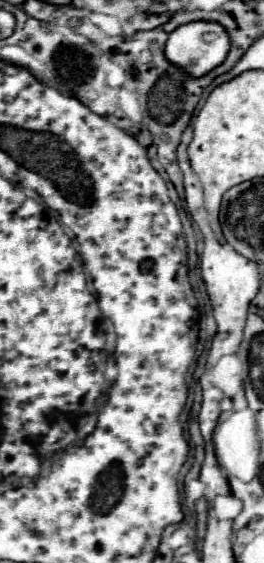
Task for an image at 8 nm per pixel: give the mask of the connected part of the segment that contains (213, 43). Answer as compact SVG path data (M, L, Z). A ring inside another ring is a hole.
M214 21L184 23L170 33L168 43L166 43L166 57L174 65L182 67L186 73L190 73L194 77L202 77L208 71L212 71L214 67L218 67L226 59L228 51L230 51L230 35L220 23L214 23Z

